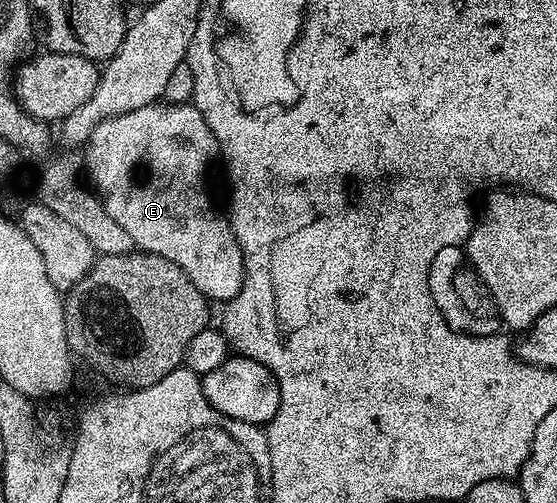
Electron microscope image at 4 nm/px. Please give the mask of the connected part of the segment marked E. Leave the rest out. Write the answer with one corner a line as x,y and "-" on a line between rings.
157,103
155,105
147,105
146,107
138,107
138,111
126,111
126,115
118,115
98,123
94,127
94,131
90,135
83,153
84,161
88,164
88,173
92,176
93,182
91,181
91,184
94,186
100,200
104,202
104,209
130,234
132,244
137,250
153,253
162,259
170,259
170,263
182,267
186,279
190,279
190,283
194,283
194,287
198,287
198,291
204,297
207,297
209,302
216,303
216,301
220,301
219,303
227,303
234,300
244,282
244,256
242,255
242,247
232,230
231,220
225,214
223,217
212,206
212,201
208,198
207,191
204,190
203,173
207,171
208,164
212,161
212,156
217,156
218,146
214,135
210,131
210,127
206,123
206,119
202,115
202,111
198,111
196,106
191,103
182,105

